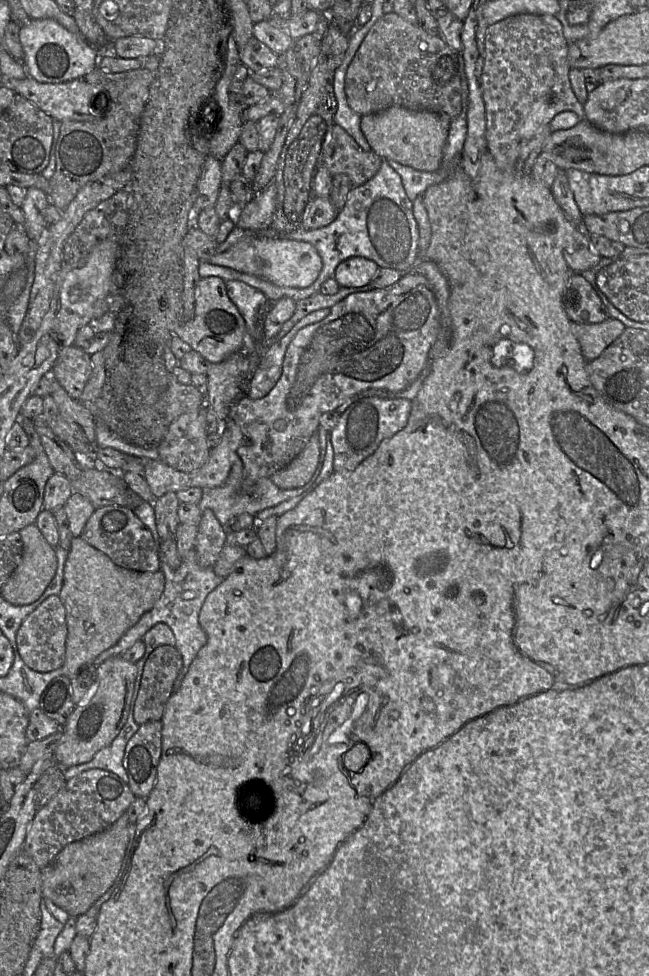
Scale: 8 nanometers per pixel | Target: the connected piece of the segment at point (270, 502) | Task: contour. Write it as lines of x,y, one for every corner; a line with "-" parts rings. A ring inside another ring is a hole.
237,453
231,456
231,470
229,476
222,486
215,488
202,489
202,497
198,506
201,512
205,509
211,509
225,530
229,520
243,513
256,516
260,511
276,506
281,502
303,493
309,493
314,488
314,483
310,481
301,488
281,489
276,486
270,478
260,478
251,494
240,493
241,482
243,479
243,464

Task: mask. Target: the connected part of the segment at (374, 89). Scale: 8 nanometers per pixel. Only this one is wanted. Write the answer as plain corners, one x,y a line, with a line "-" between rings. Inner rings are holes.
390,12
372,26
349,64
345,93
349,107
360,116
402,106
410,110
445,113
454,119
467,111
469,90
460,52
448,46
441,36
430,34
419,24
412,24

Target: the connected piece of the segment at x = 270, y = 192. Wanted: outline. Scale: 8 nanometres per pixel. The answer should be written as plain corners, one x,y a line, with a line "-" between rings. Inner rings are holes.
269,183
261,192
241,207
237,226
249,232
259,232
272,226
277,188
276,183

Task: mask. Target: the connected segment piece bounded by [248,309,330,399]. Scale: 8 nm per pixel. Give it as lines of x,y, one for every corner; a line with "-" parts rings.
330,309
313,311
300,319
280,340
270,343
250,381
248,396
252,399
265,397
278,382
284,361
285,352
297,334
303,327
323,320

